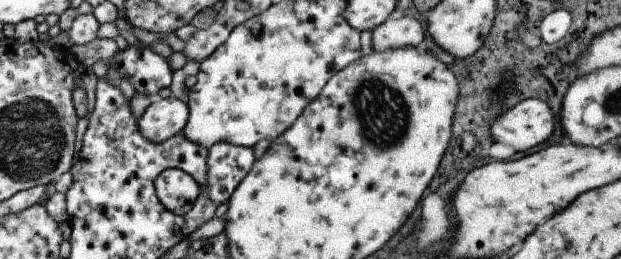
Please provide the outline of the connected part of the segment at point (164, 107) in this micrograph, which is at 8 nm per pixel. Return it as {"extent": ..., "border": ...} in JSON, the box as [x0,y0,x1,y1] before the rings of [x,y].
{"extent":[138,95,189,143],"border":[[[173,95],[159,98],[139,118],[138,129],[147,140],[162,143],[182,132],[188,116],[189,107],[184,101]]]}

